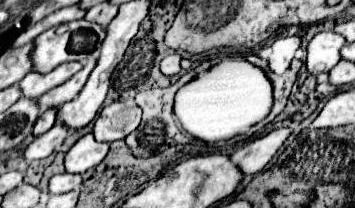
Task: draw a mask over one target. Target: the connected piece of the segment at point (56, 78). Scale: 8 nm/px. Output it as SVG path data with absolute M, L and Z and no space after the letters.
M63 63L63 65L59 65L57 69L45 73L45 75L37 75L35 71L31 71L31 73L27 73L27 75L23 77L23 81L19 83L19 87L21 87L21 91L23 91L25 97L37 99L37 97L41 97L45 91L49 91L49 89L53 89L53 87L65 83L65 81L67 81L69 77L73 77L79 69L81 69L79 63Z

